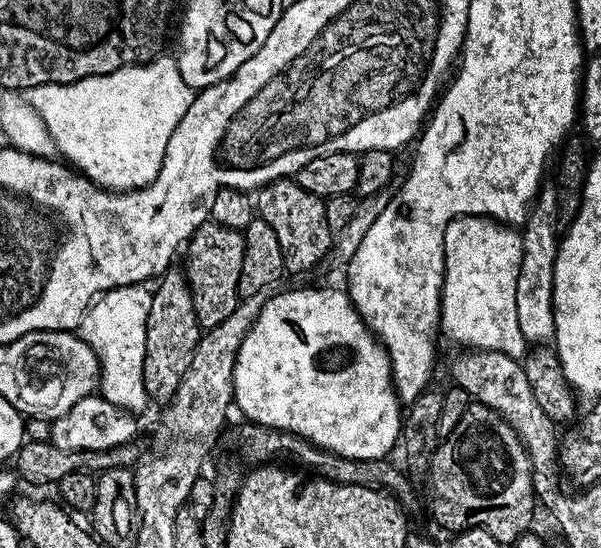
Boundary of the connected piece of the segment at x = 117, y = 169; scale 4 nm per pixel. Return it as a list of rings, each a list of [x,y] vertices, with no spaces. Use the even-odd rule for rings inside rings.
[[[157,56],[151,62],[137,64],[135,66],[124,66],[121,70],[115,70],[109,74],[102,76],[90,76],[83,78],[77,82],[55,82],[54,84],[42,84],[35,86],[29,90],[23,91],[22,97],[30,104],[30,108],[36,110],[40,119],[43,120],[46,128],[50,132],[50,136],[54,140],[57,151],[62,155],[79,173],[84,177],[96,183],[97,186],[109,192],[123,192],[126,190],[140,190],[143,186],[151,186],[165,169],[164,157],[166,156],[166,144],[170,144],[170,136],[174,136],[174,128],[178,128],[178,124],[182,120],[182,116],[188,114],[188,109],[194,97],[193,87],[186,84],[186,80],[182,80],[182,72],[180,71],[180,63],[175,57],[164,58],[165,56]]]

